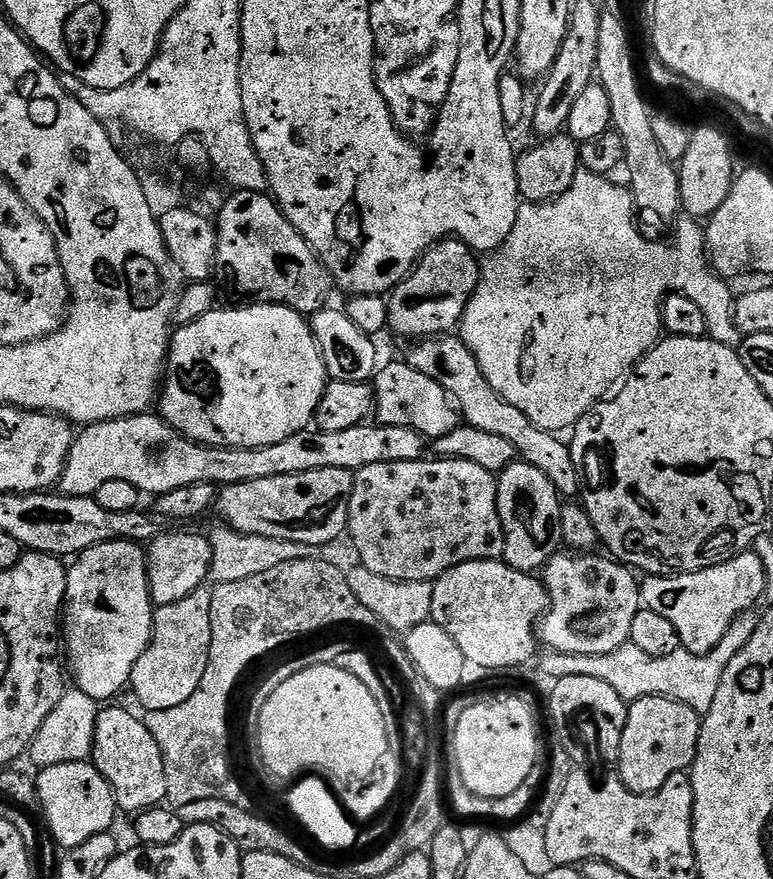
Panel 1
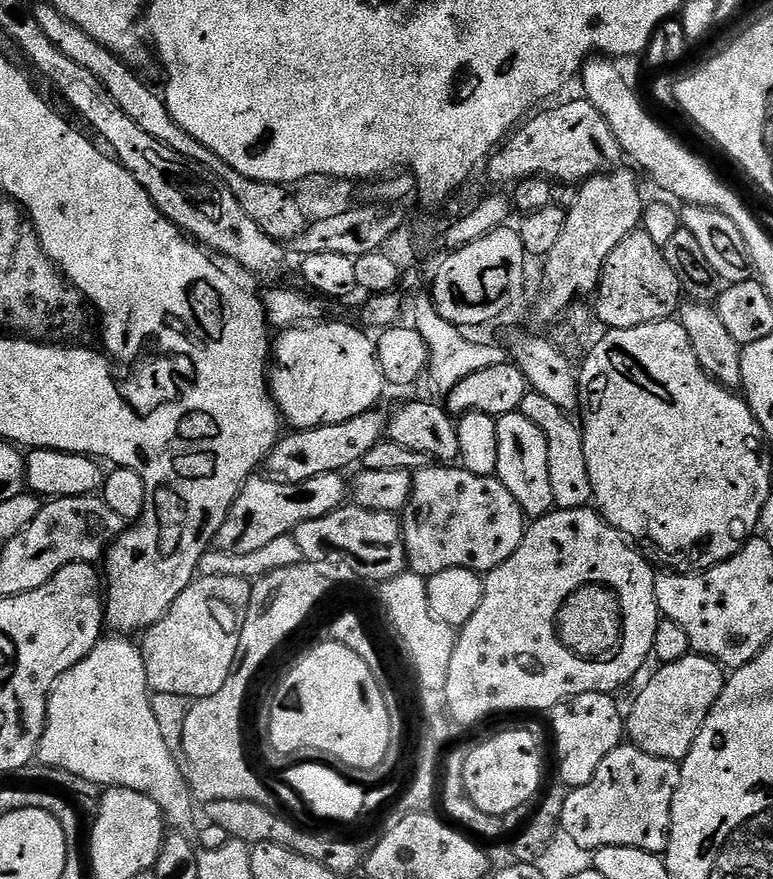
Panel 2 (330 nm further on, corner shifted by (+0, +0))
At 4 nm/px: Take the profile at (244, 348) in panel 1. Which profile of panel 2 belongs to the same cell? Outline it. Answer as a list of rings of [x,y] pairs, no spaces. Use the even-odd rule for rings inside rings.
[[[313,322],[299,328],[285,328],[277,335],[280,336],[277,340],[275,337],[270,348],[268,390],[272,393],[272,401],[280,409],[281,417],[287,423],[289,420],[291,427],[296,430],[350,422],[350,418],[358,418],[358,414],[373,411],[386,389],[373,337],[368,337],[369,333],[363,327],[328,323]]]

